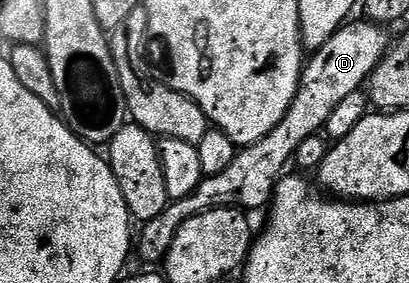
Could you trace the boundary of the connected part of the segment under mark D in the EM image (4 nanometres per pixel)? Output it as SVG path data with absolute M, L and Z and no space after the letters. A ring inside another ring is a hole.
M367 20L349 21L341 26L340 31L320 50L315 51L307 59L304 75L300 78L300 87L294 96L294 104L282 118L282 124L270 132L262 140L252 146L243 147L236 158L218 174L206 176L202 184L190 196L177 202L169 201L168 207L154 220L143 223L138 230L138 254L148 262L163 263L168 254L170 244L174 244L174 236L186 220L207 210L242 210L253 212L269 205L276 194L276 183L289 169L302 140L323 131L326 120L330 120L330 112L342 104L342 99L350 96L350 92L361 89L371 78L374 68L384 59L390 49L389 31L385 27Z

